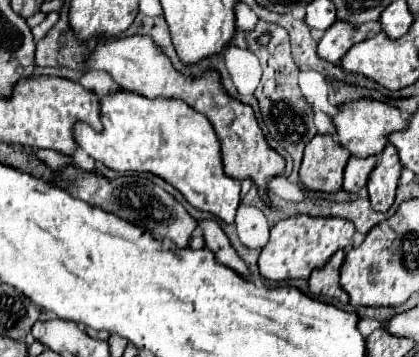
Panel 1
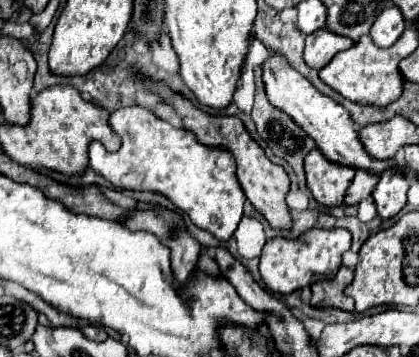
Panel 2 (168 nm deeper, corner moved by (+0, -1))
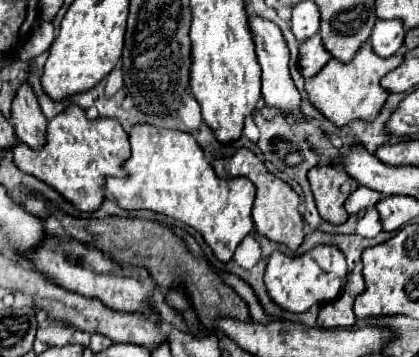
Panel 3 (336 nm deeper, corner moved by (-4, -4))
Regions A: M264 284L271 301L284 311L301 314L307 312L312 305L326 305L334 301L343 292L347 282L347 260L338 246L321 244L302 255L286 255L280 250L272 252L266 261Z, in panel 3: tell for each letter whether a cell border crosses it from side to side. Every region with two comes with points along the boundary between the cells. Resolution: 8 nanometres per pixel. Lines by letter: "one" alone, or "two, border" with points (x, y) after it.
A: one

